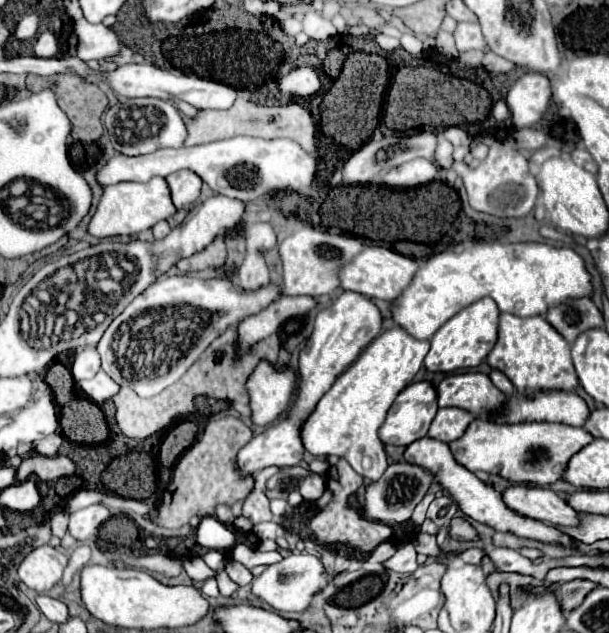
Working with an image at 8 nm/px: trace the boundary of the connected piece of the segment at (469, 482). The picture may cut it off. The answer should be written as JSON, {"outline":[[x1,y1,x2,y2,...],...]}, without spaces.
{"outline":[[422,437,422,439,418,439,418,441,414,441,414,443,410,443,410,445,406,447,404,459,406,459,408,463,414,463,414,465,420,465,420,467,432,471,432,473,436,475,436,481,456,499,456,503,458,503,458,507,462,509,462,513,464,513,466,517,478,521,478,523,490,525,490,527,494,527,494,529,498,529,498,531,510,531,510,533,514,533,514,535,518,535,518,537,544,541,544,543,560,543,560,545,570,545,570,543,574,543,570,537,564,537,564,533,560,533,556,527,552,527,552,525,548,527,546,523,540,523,540,521,536,521,536,519,528,519,528,517,522,517,522,515,510,511,510,509,504,505,500,493,498,493,494,487,482,483,474,473,470,473,468,469,464,469,462,465,458,465,458,463,454,461,454,457,452,457,452,453,450,453,450,447,448,447,448,443,444,443,444,441,436,441,436,439,432,439,432,437]]}

